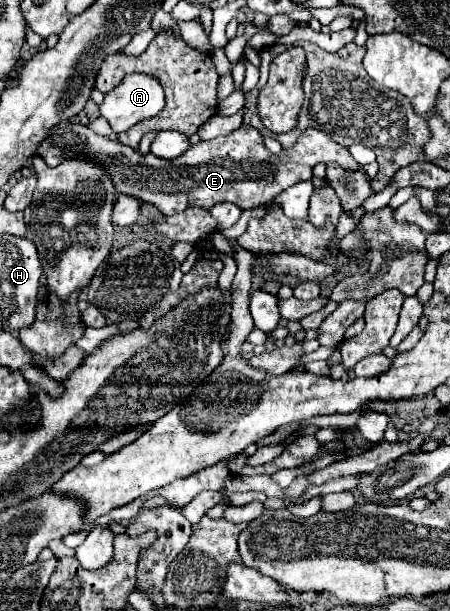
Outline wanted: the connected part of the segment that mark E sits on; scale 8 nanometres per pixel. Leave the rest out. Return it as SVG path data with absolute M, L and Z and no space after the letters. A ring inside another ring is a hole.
M62 122L54 126L54 130L50 130L48 140L44 140L36 152L46 160L48 166L58 166L62 160L70 158L94 160L114 180L114 186L120 194L146 200L154 204L164 216L178 214L190 206L210 210L220 202L232 202L242 210L266 204L288 186L310 180L312 168L320 162L336 162L346 170L360 168L348 148L336 144L334 140L330 140L330 136L326 136L326 132L316 128L302 132L292 148L282 149L276 156L270 156L264 146L264 136L256 128L240 126L228 136L206 142L202 140L196 146L190 146L182 156L164 160L152 156L152 152L142 154L140 150L124 146L118 140L98 136L88 126Z

